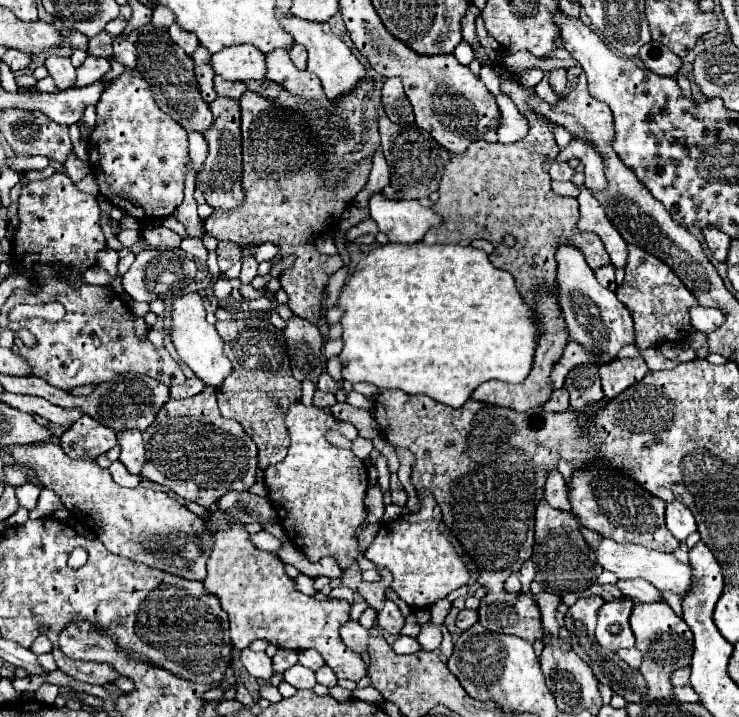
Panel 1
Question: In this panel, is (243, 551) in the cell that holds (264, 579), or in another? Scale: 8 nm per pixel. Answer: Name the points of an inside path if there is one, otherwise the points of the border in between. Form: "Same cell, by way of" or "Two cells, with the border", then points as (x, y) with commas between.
Same cell, by way of (262, 584)

